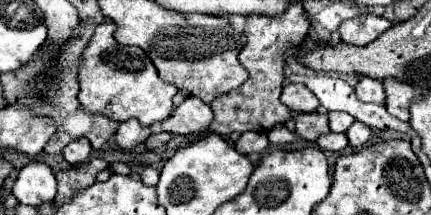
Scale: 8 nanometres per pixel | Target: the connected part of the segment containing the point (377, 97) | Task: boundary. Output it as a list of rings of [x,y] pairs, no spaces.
[[[362,77],[354,89],[356,89],[356,97],[358,97],[360,101],[384,103],[384,89],[382,89],[382,81],[380,81],[380,79]]]

